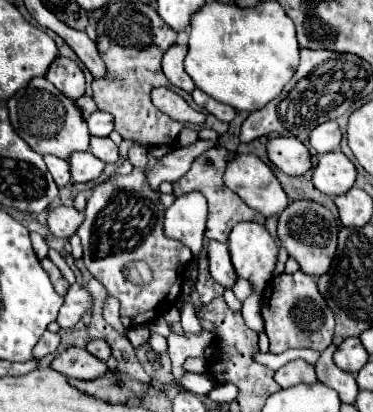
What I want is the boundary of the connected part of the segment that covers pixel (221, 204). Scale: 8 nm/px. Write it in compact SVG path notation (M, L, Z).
M213 148L213 150L207 150L203 156L199 156L195 160L195 164L191 166L191 170L179 178L179 182L175 182L173 186L173 194L175 196L181 196L181 194L187 194L187 192L201 192L207 202L209 202L209 220L207 220L207 230L205 230L205 238L209 240L217 240L217 242L227 242L227 236L231 232L231 228L243 220L249 220L249 222L259 222L259 224L265 224L265 216L259 214L257 210L251 210L235 192L231 192L225 184L223 184L223 172L225 172L225 166L227 166L227 160L235 158L235 154L231 154L229 150L225 148Z

